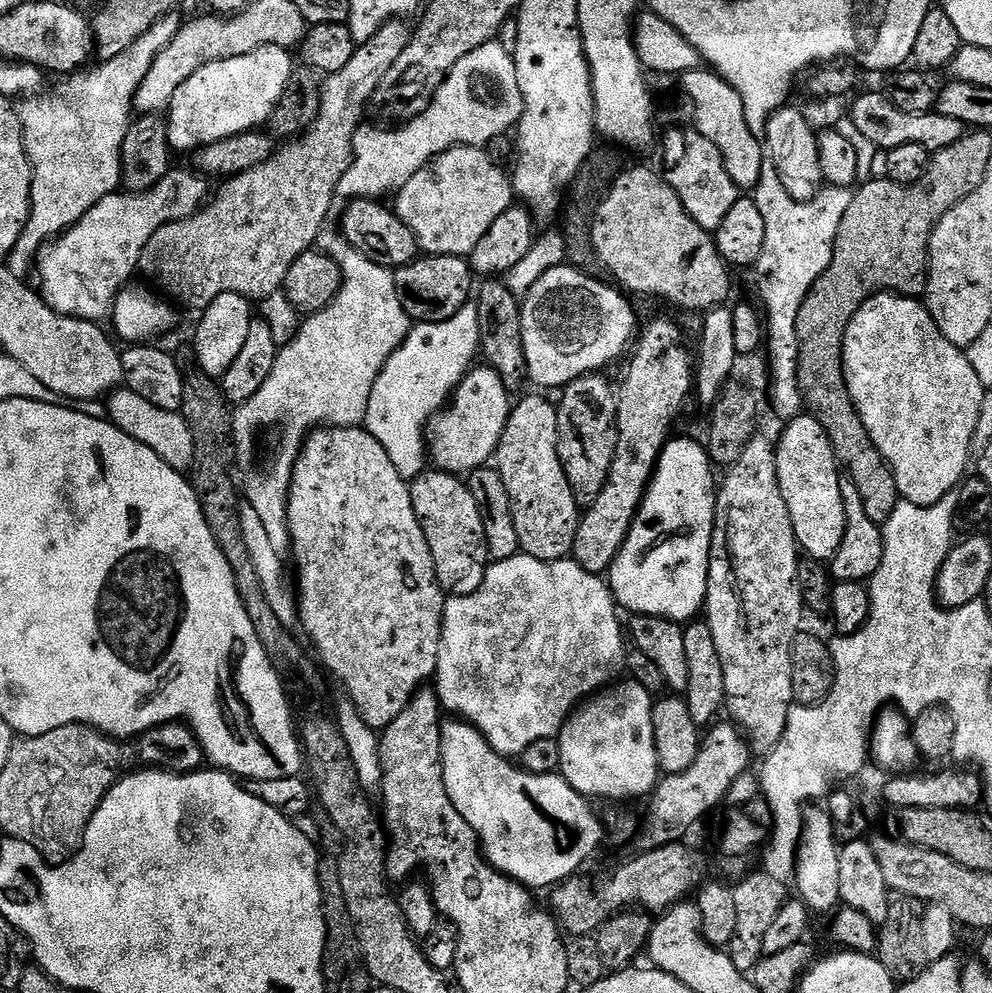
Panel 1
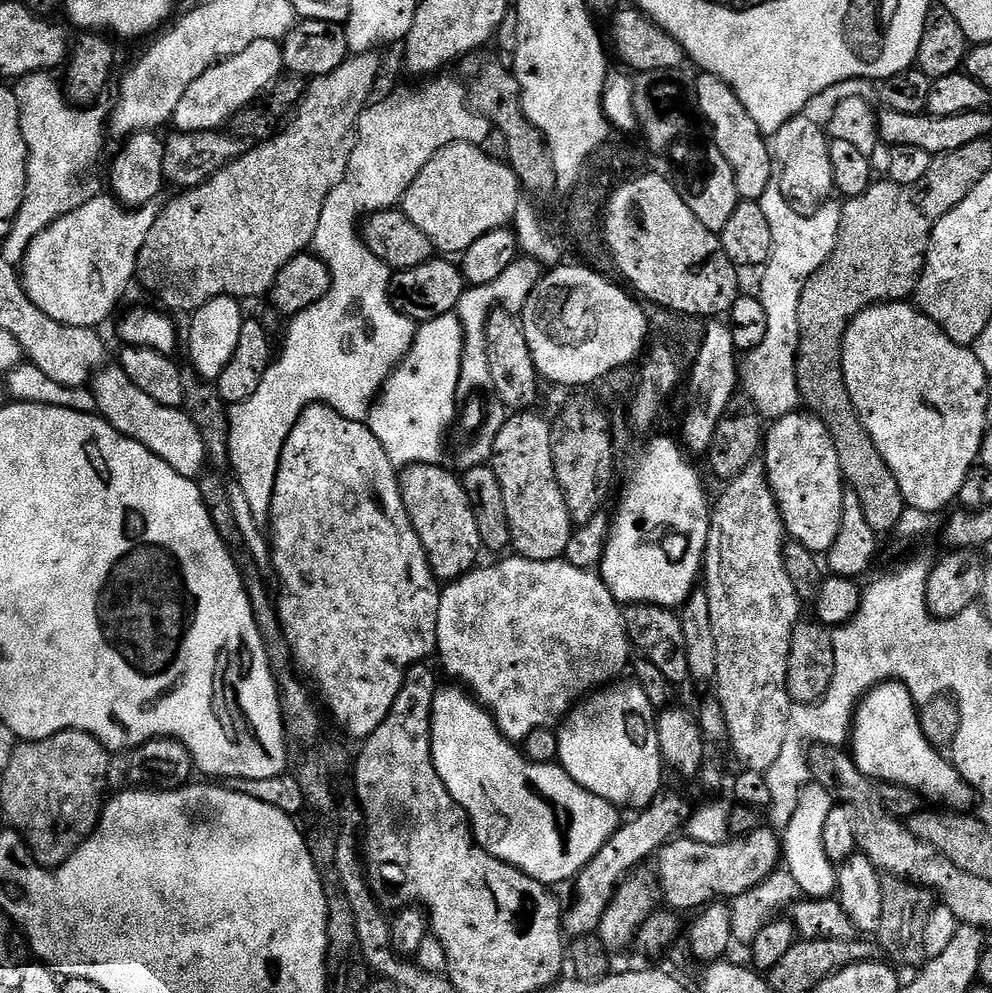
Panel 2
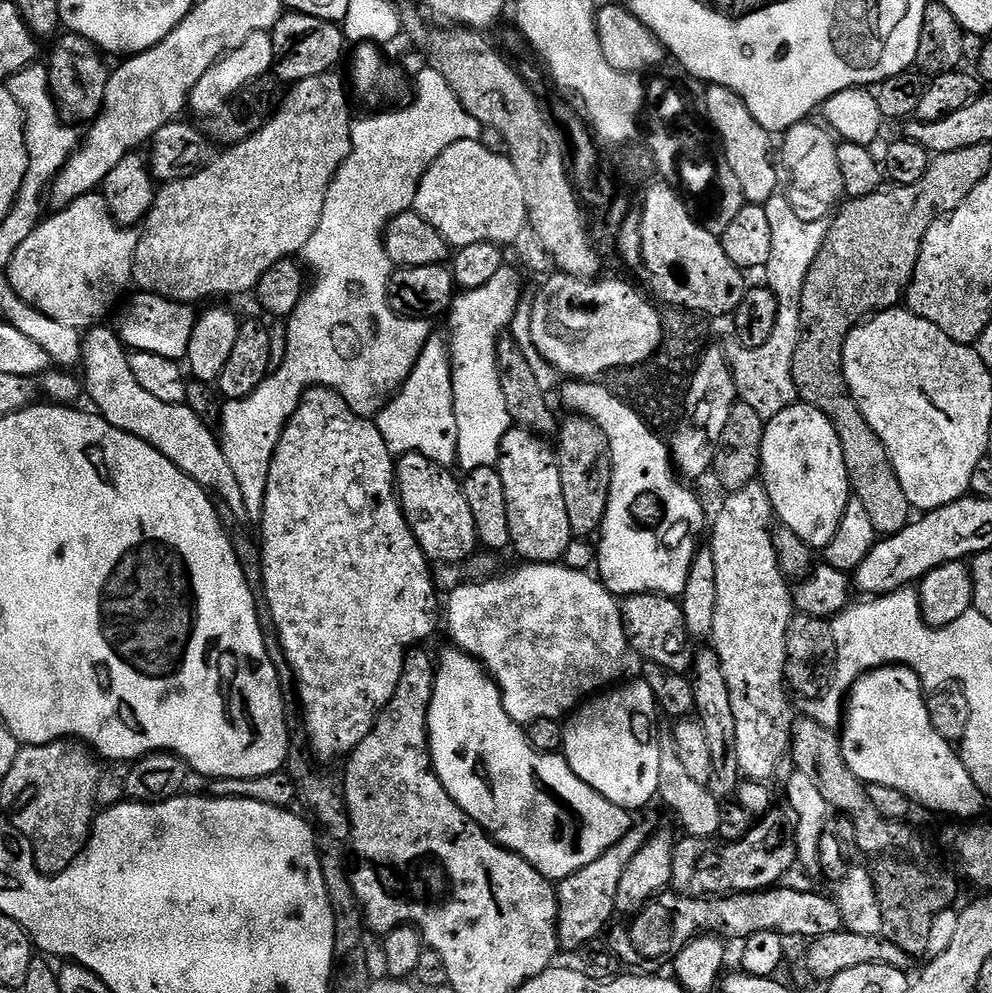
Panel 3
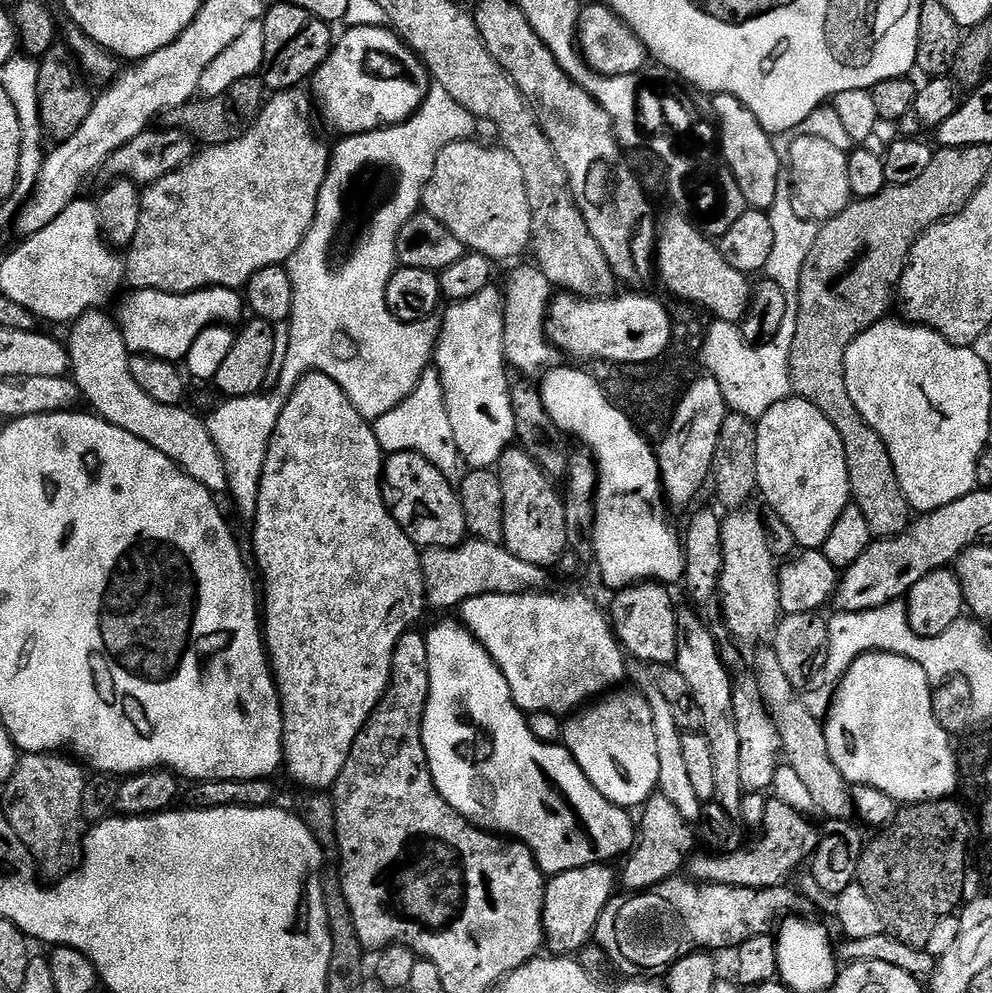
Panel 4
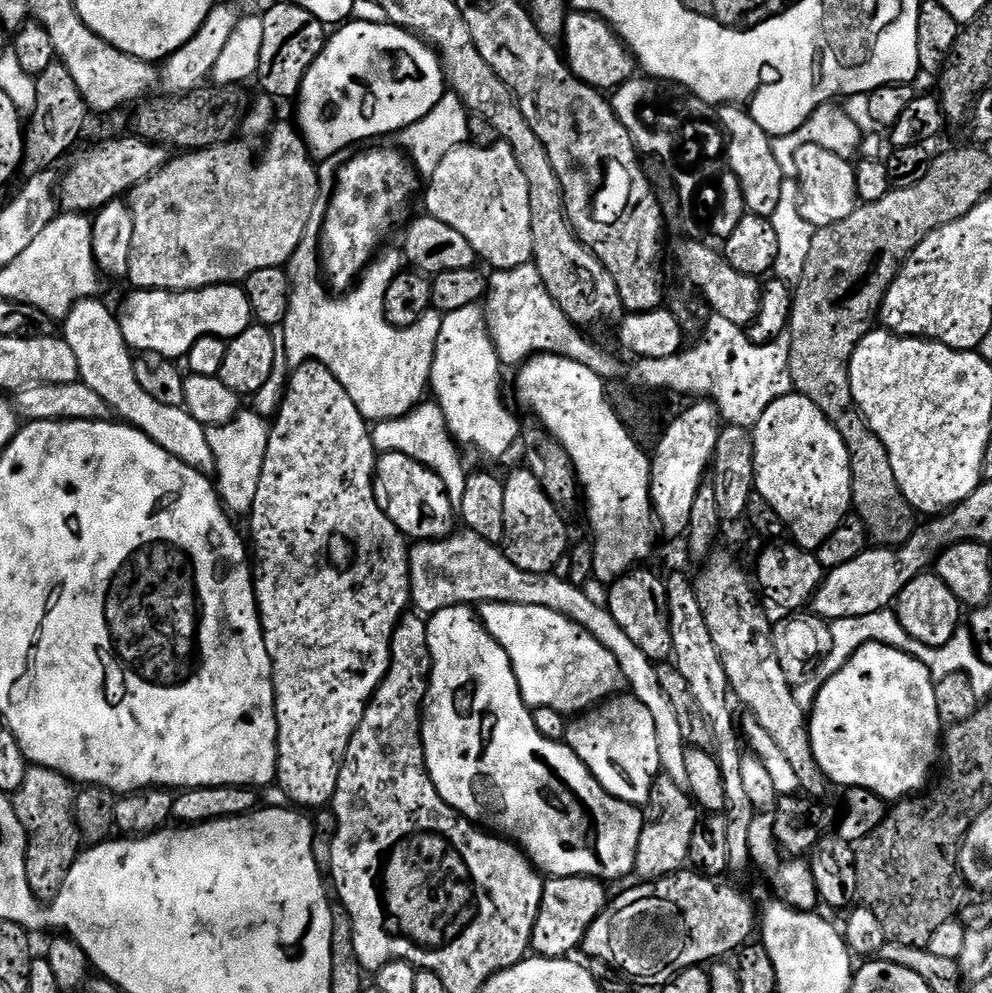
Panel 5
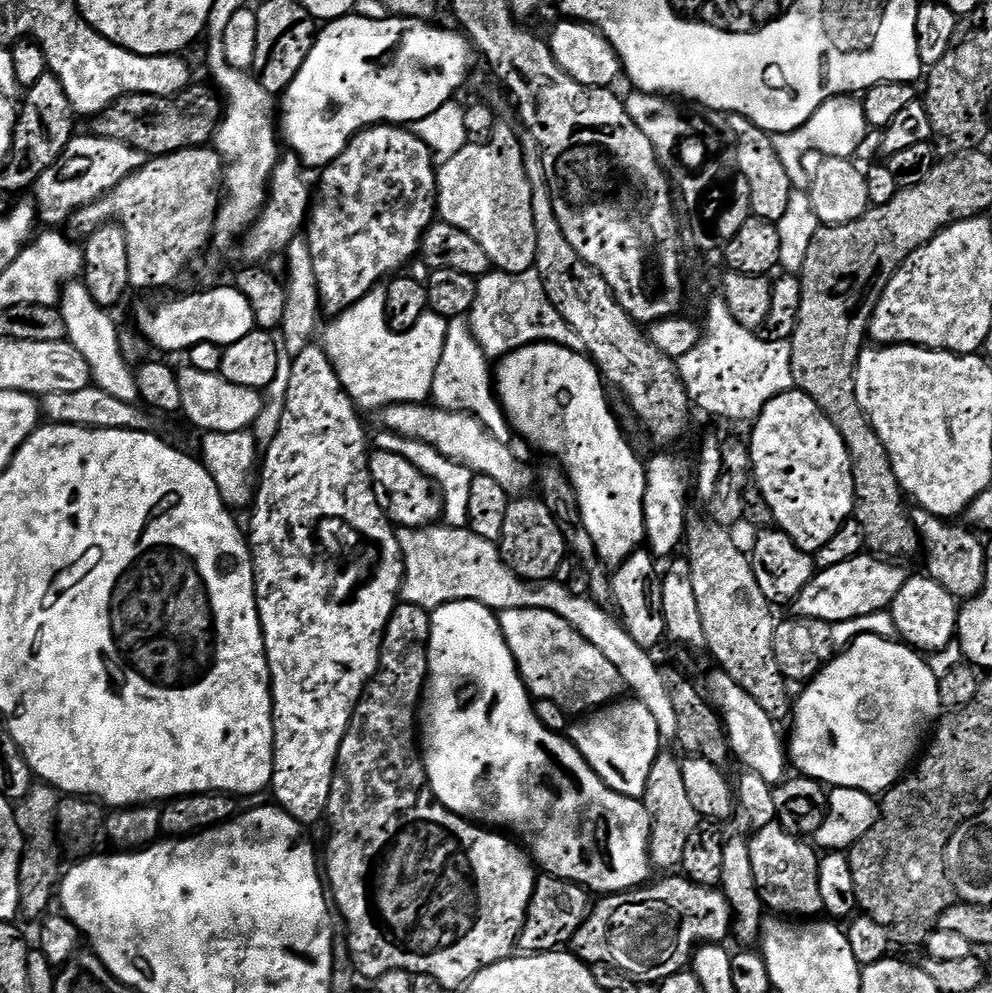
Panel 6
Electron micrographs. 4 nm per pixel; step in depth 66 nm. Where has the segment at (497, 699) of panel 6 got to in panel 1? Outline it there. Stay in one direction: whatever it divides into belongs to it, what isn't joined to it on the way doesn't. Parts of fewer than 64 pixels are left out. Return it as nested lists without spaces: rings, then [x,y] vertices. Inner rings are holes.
[[[452,718],[441,727],[440,730],[440,753],[442,754],[442,770],[444,771],[444,781],[446,782],[446,790],[450,794],[450,802],[454,802],[454,806],[458,810],[458,814],[462,814],[462,818],[466,818],[466,822],[476,832],[476,839],[482,855],[492,867],[499,872],[504,873],[510,880],[516,880],[519,884],[524,885],[529,890],[537,890],[536,888],[551,889],[553,886],[577,875],[576,872],[592,855],[596,852],[596,847],[600,844],[600,839],[606,836],[606,828],[600,825],[600,820],[596,817],[596,812],[591,808],[589,797],[583,796],[578,790],[574,790],[570,786],[570,782],[566,782],[563,776],[553,773],[530,773],[524,768],[517,766],[511,759],[498,755],[493,748],[486,742],[486,738],[472,724],[465,724],[459,718]]]

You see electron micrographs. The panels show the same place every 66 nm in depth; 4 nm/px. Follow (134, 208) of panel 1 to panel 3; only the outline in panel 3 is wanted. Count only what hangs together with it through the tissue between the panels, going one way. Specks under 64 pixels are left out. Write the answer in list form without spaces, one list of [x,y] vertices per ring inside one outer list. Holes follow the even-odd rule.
[[[99,191],[51,214],[18,246],[6,269],[8,280],[19,296],[46,318],[88,330],[99,325],[103,316],[117,307],[116,299],[130,288],[140,232],[117,225]]]

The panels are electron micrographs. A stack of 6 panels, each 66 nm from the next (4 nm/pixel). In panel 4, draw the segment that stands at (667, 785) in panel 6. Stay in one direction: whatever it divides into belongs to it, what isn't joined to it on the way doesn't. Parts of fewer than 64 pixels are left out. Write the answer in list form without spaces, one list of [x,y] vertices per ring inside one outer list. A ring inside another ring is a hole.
[[[653,794],[647,804],[643,805],[643,812],[644,817],[639,817],[638,820],[636,842],[630,849],[630,855],[623,861],[625,864],[622,884],[623,887],[624,884],[628,887],[629,893],[647,892],[649,888],[657,888],[662,882],[673,879],[679,873],[676,871],[679,868],[681,871],[689,859],[688,847],[691,846],[692,840],[694,844],[693,829],[692,832],[688,829],[691,828],[689,821],[684,820],[682,814],[678,814],[678,806],[674,806],[670,798]]]

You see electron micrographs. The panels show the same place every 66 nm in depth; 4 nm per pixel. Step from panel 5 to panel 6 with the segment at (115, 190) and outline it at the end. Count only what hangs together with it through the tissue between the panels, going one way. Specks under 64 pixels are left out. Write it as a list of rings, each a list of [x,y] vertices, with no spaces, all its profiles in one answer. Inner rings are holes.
[[[91,134],[73,135],[66,150],[36,180],[34,203],[38,220],[44,226],[64,226],[80,207],[102,199],[114,190],[130,174],[134,174],[146,162],[142,150],[126,146],[126,142],[117,142],[114,138],[102,138]]]

